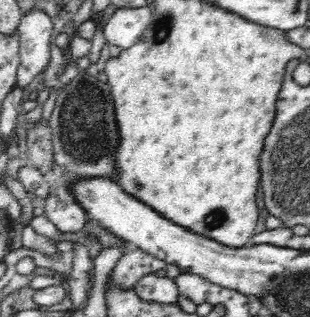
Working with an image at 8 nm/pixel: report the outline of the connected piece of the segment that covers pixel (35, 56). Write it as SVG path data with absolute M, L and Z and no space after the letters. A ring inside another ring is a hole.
M34 7L22 14L20 31L18 86L25 87L48 66L51 57L52 17L46 9Z

